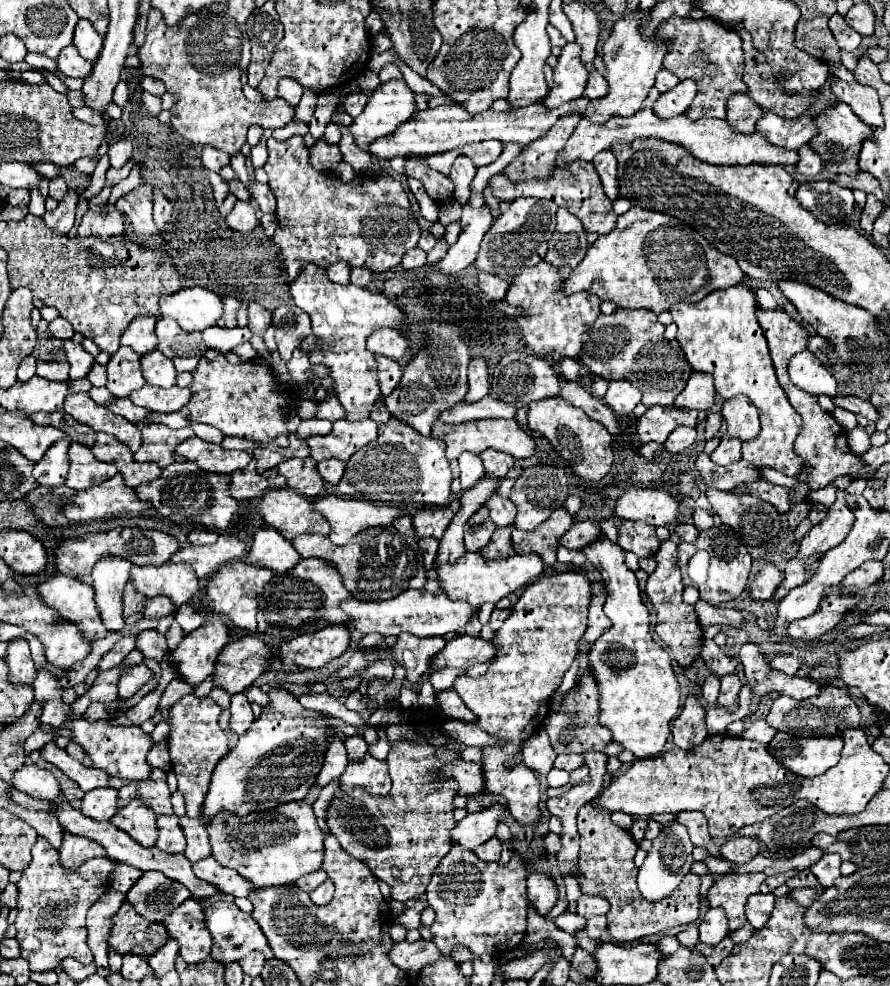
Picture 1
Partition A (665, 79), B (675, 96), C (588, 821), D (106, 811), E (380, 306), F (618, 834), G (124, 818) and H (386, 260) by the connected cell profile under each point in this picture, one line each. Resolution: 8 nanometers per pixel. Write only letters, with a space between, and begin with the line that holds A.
A
B
C F
D
E
G
H

